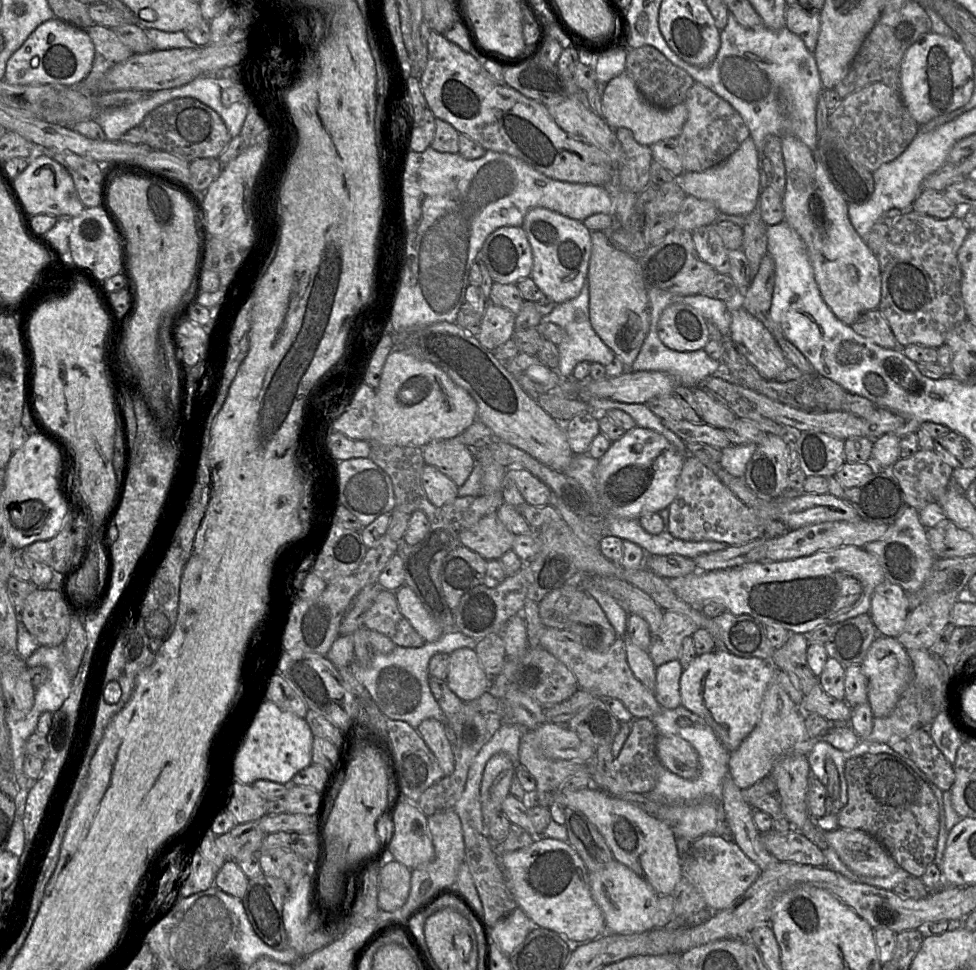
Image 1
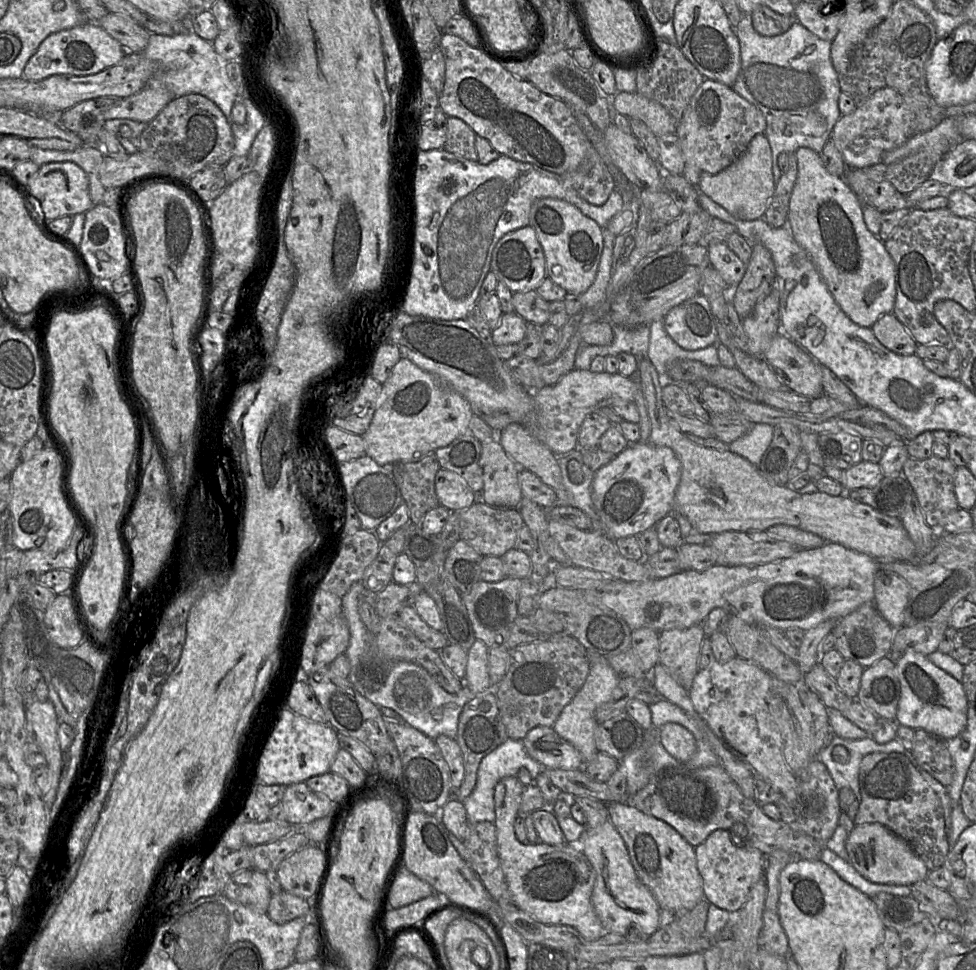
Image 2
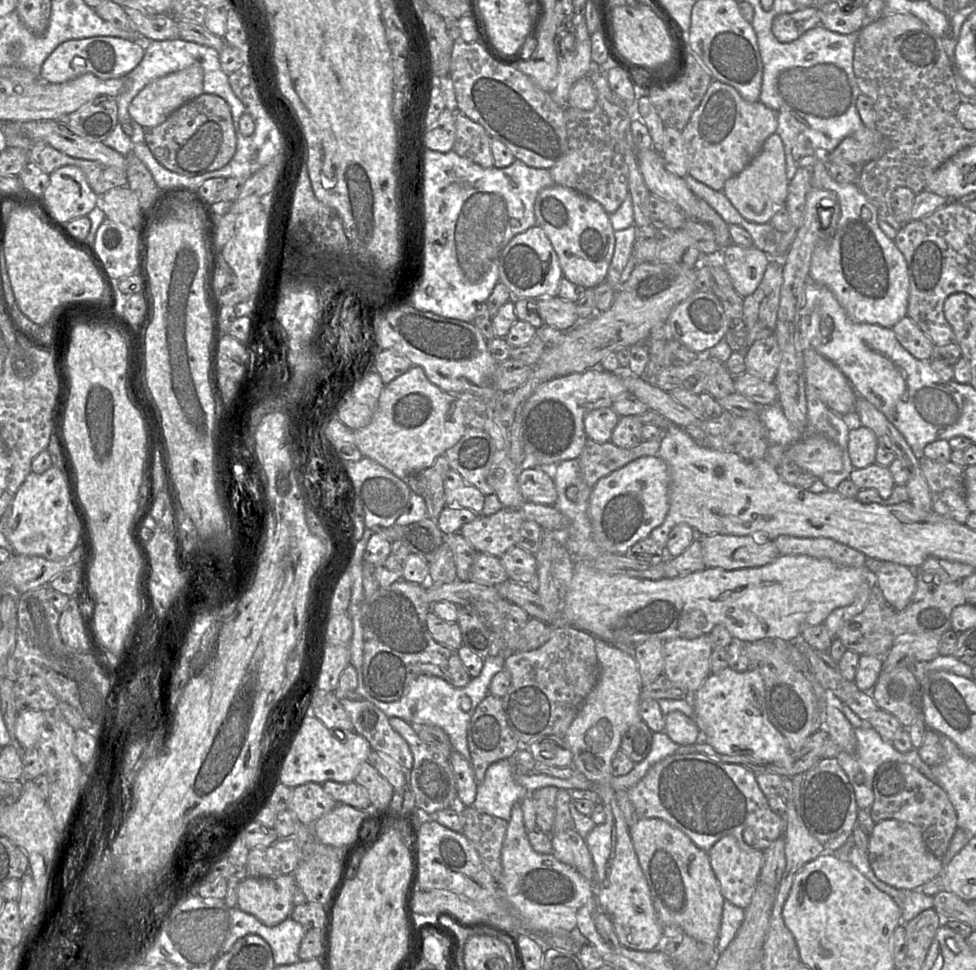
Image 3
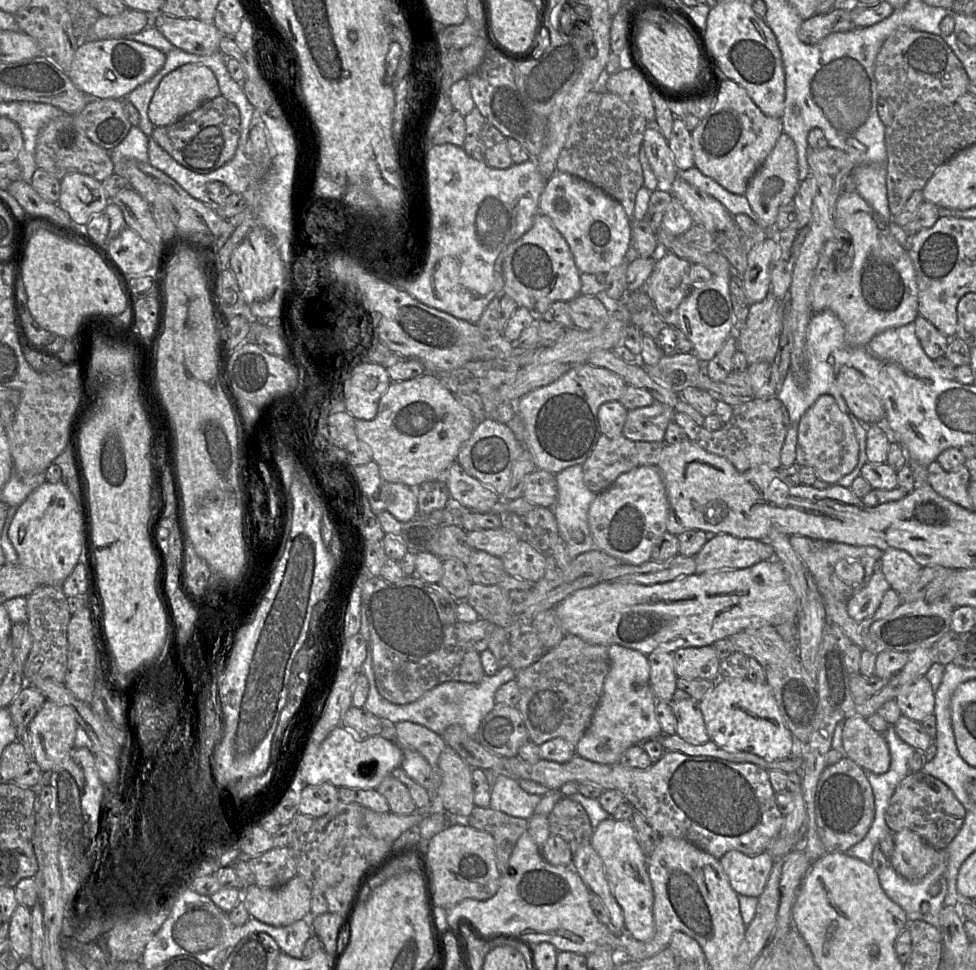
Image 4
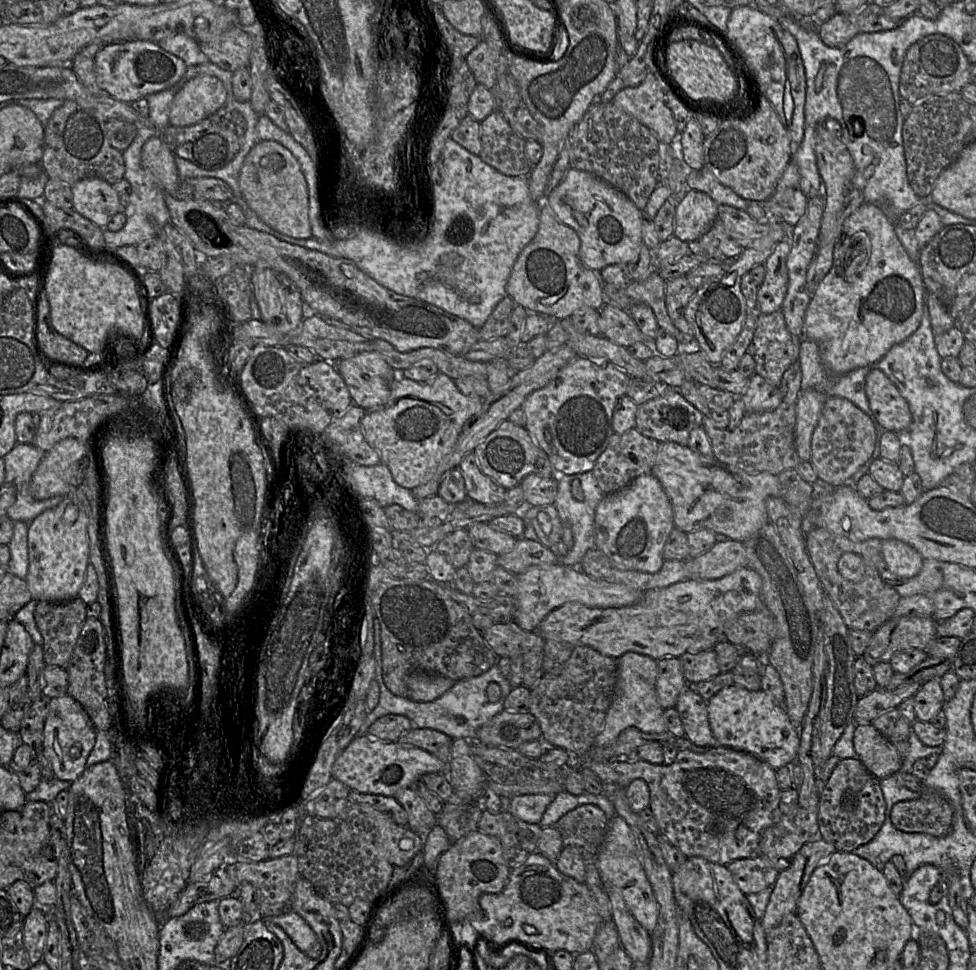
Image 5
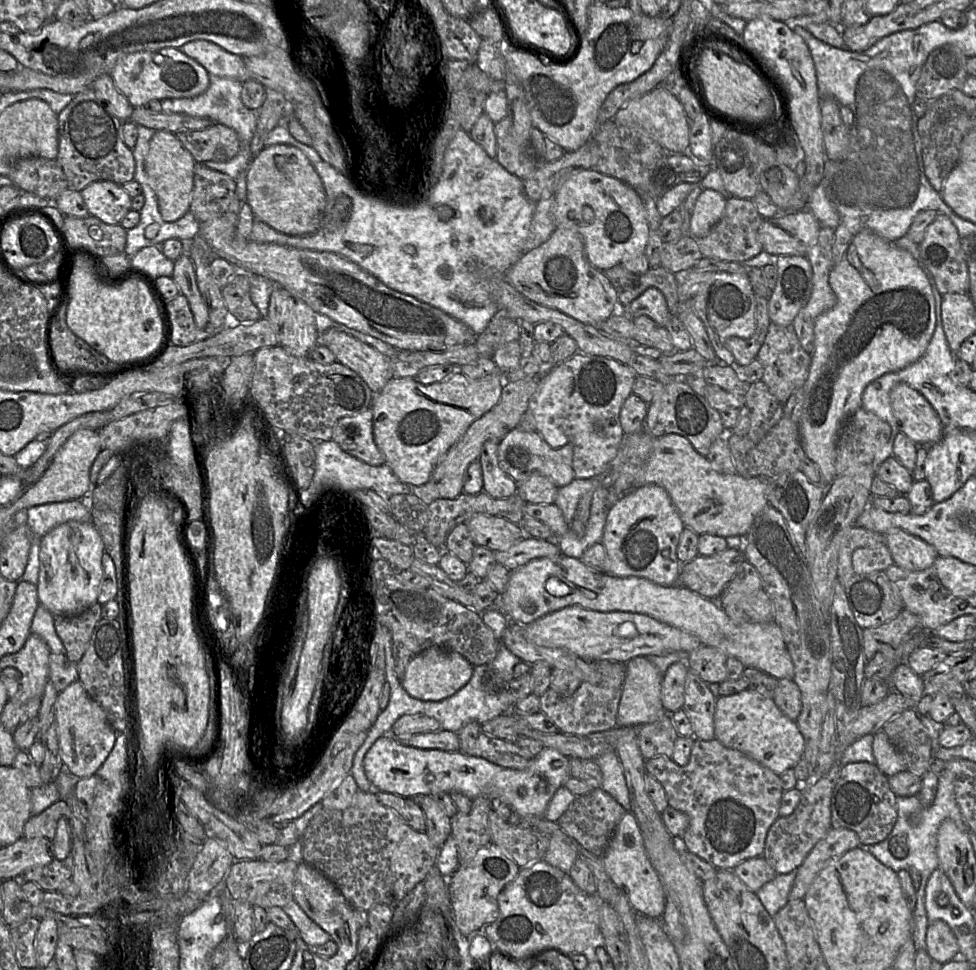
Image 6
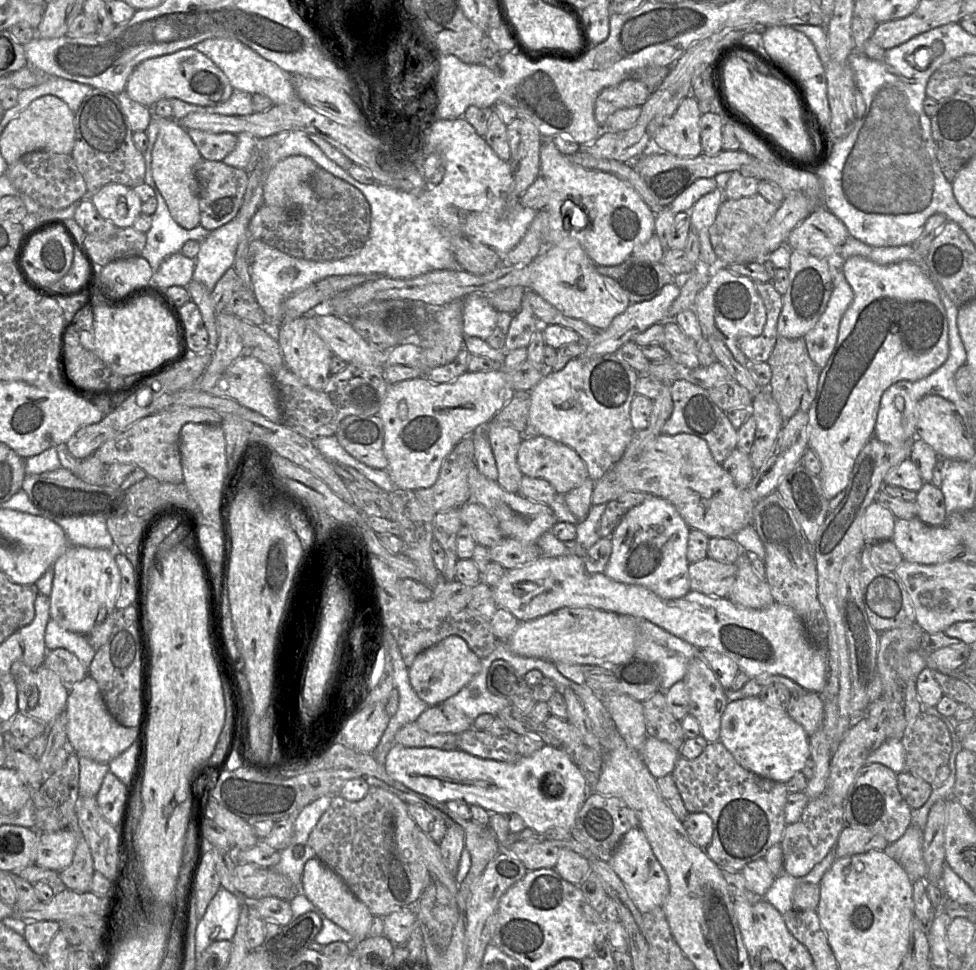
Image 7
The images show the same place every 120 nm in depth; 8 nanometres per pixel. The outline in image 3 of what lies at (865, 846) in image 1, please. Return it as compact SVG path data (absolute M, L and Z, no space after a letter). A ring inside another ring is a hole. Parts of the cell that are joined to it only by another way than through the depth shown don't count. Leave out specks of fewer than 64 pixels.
M887 819L875 824L869 834L867 857L875 876L897 889L920 889L943 873L942 860L928 849L920 829L896 819Z

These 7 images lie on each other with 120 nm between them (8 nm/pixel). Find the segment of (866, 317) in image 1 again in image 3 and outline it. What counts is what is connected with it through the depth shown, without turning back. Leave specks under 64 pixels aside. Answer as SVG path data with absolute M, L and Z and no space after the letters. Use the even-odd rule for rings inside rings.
M909 317L902 318L892 327L900 344L915 358L931 361L935 344Z

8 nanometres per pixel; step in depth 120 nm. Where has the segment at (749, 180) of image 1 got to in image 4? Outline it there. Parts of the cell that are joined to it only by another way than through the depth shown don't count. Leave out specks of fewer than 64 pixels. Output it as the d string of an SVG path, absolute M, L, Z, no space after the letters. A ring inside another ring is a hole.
M783 133L764 163L750 179L744 194L753 212L760 219L761 224L760 226L757 225L754 235L748 237L742 235L742 248L746 253L770 237L770 233L775 228L775 222L780 208L787 202L793 200L799 184L797 149L793 139Z

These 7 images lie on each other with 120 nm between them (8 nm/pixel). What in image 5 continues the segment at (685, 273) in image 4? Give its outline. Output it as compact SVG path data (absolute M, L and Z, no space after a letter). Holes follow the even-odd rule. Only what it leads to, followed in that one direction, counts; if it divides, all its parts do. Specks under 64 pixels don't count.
M686 276L666 280L665 302L668 315L680 332L693 339L692 329L685 318L685 310L695 291Z

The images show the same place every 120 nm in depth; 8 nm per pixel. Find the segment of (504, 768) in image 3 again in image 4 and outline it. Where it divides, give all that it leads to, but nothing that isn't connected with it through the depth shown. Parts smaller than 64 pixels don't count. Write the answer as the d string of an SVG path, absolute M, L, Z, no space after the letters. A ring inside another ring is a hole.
M495 775L491 780L489 808L494 810L529 820L541 799L542 796L528 793L507 776Z

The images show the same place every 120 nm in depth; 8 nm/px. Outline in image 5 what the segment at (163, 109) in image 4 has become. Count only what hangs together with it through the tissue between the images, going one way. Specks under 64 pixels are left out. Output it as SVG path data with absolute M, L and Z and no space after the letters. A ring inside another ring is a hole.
M199 75L185 81L182 79L170 106L169 125L177 127L194 125L222 108L226 101L226 89L216 77Z

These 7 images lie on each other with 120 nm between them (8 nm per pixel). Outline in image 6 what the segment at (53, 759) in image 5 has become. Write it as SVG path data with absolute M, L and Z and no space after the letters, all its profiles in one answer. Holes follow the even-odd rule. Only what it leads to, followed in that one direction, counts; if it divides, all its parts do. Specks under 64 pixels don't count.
M76 680L59 692L55 703L55 718L59 751L64 765L79 778L90 777L104 763L118 736L109 724L105 711L88 695L82 683Z

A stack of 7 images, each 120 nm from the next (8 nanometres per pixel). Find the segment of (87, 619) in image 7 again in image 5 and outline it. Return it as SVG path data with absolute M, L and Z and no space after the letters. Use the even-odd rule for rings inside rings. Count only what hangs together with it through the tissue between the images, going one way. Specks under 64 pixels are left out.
M63 498L62 501L56 507L45 510L43 513L41 513L32 522L28 524L29 569L25 581L28 585L33 600L58 602L78 597L79 590L85 580L86 569L89 563L89 543L87 529L88 518L84 511L76 504L76 502L72 498Z

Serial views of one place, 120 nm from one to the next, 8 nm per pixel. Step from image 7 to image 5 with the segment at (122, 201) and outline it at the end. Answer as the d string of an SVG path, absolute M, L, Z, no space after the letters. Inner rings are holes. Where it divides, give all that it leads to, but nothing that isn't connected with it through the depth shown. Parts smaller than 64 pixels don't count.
M84 178L71 186L73 209L101 228L110 219L123 212L119 195L112 184L100 178Z

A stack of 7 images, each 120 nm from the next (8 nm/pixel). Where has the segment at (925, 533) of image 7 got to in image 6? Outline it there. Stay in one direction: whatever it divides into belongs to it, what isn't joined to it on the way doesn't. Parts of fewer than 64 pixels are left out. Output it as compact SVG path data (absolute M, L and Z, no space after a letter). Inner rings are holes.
M893 529L885 536L894 564L907 571L923 571L939 557L934 546L904 530Z

